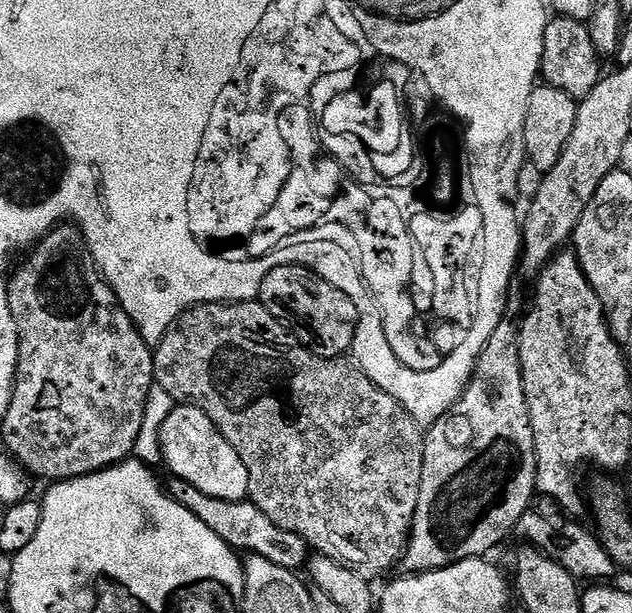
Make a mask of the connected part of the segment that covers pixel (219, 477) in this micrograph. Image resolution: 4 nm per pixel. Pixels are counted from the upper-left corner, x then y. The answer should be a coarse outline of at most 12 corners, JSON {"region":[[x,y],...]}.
{"region":[[201,409],[161,429],[174,478],[221,501],[248,498],[249,473]]}

